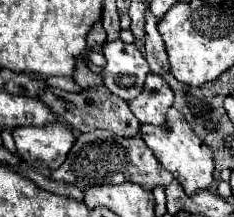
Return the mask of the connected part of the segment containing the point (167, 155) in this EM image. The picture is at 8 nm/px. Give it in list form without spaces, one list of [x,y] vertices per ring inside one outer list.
[[[169,108],[167,122],[161,126],[141,124],[141,134],[143,134],[145,144],[153,150],[153,154],[161,162],[161,166],[173,174],[173,178],[183,186],[187,196],[193,196],[197,190],[211,188],[213,170],[215,170],[213,152],[201,138],[197,138],[197,134],[193,134],[193,128],[185,124],[185,118],[179,114],[179,110]]]

